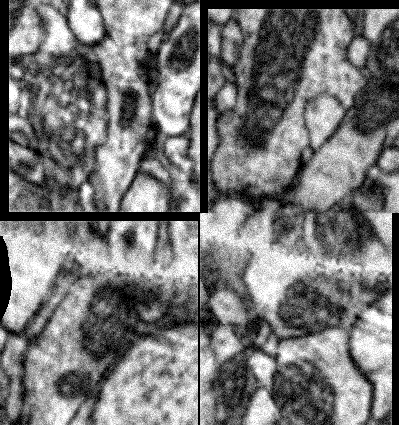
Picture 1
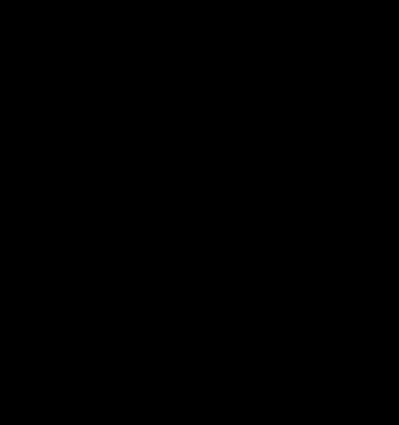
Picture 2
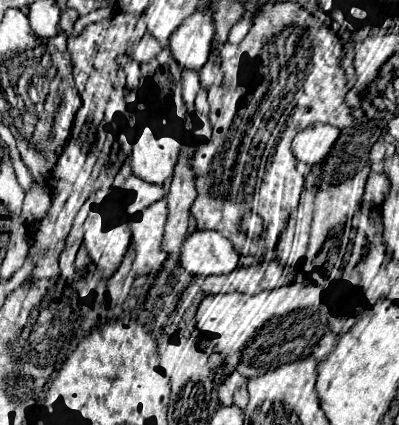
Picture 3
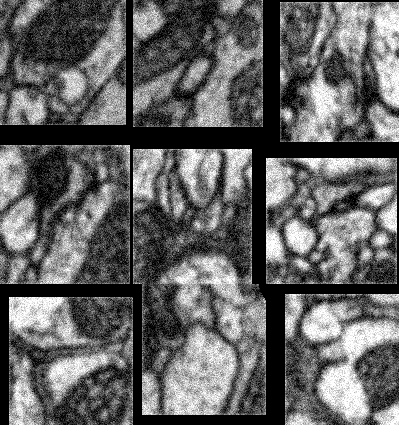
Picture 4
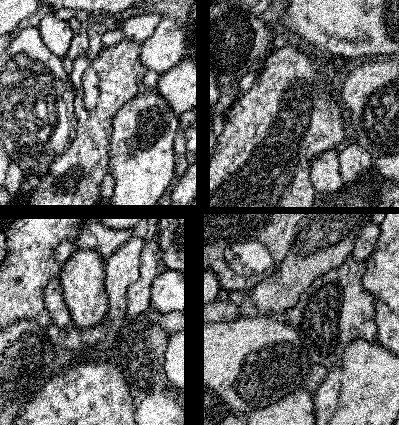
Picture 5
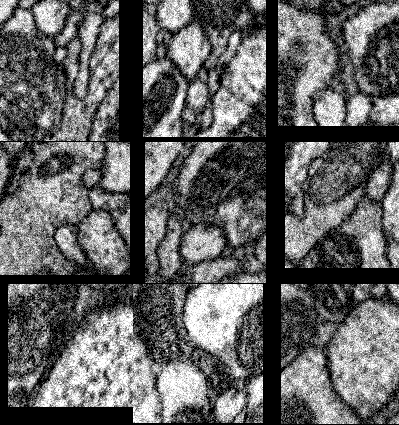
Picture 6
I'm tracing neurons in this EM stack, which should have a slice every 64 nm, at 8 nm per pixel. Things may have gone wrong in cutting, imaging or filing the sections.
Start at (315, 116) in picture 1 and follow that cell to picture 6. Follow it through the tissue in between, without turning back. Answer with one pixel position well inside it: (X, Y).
(329, 112)

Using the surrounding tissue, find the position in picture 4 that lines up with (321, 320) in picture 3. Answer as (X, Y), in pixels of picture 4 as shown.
(154, 338)

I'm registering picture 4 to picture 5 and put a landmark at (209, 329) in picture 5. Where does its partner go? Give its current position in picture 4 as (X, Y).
(339, 364)

